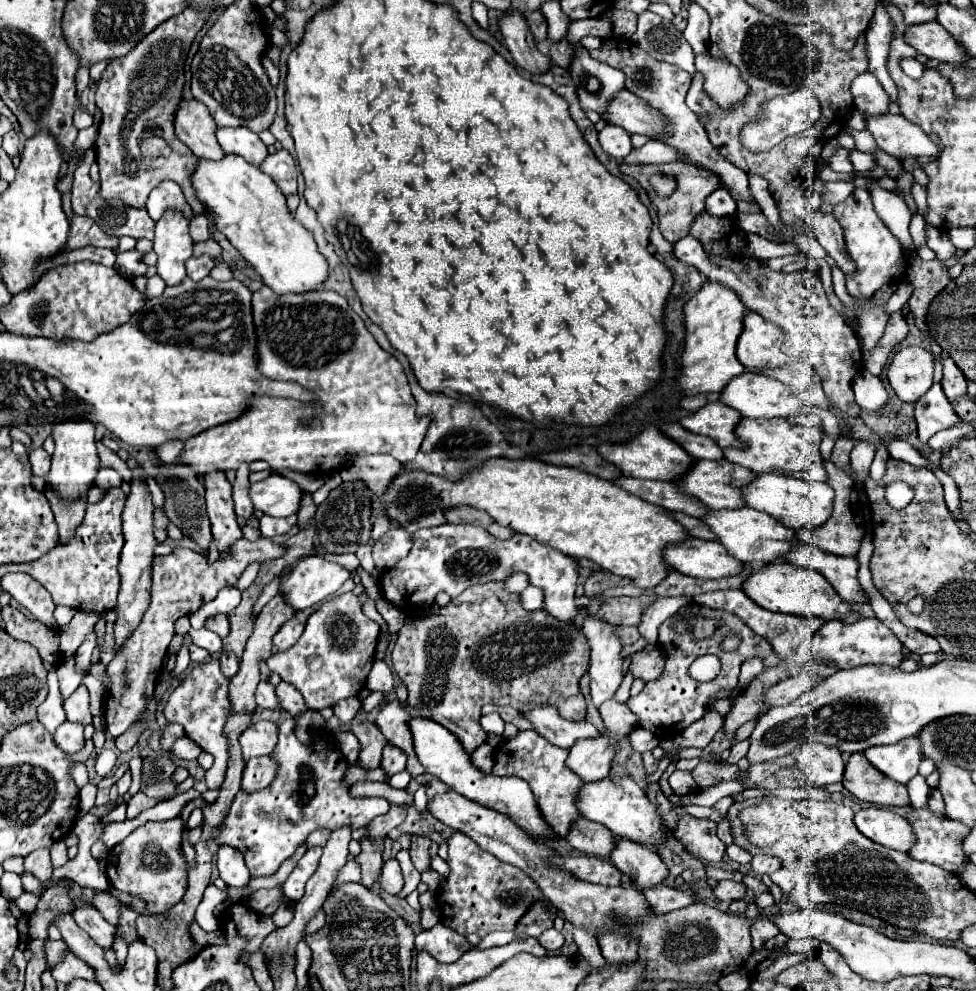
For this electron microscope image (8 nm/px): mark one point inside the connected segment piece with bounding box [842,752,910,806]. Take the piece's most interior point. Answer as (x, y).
(860, 780)

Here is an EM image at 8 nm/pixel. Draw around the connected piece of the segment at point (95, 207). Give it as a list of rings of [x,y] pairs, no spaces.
[[[90,148],[86,152],[86,158],[84,162],[80,164],[74,170],[73,182],[72,182],[72,209],[80,216],[88,216],[108,234],[108,236],[132,236],[136,240],[140,238],[148,238],[148,240],[154,240],[154,222],[152,218],[148,216],[146,208],[132,208],[132,206],[126,206],[124,202],[120,200],[104,200],[102,196],[99,196],[100,182],[92,182],[90,178],[90,167],[94,162],[94,150]]]

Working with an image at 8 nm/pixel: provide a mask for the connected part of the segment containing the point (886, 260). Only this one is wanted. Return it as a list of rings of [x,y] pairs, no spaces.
[[[856,188],[842,204],[834,208],[834,216],[840,222],[848,246],[848,254],[858,264],[858,272],[850,278],[846,278],[848,294],[854,298],[870,298],[880,286],[892,282],[896,276],[898,280],[906,278],[908,260],[904,260],[902,248],[898,238],[888,230],[886,224],[882,224],[880,216],[874,212],[872,198],[868,190]]]

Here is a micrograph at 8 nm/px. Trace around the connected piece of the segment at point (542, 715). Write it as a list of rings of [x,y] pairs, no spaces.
[[[536,706],[532,708],[532,712],[526,712],[524,716],[534,724],[540,736],[566,750],[570,750],[576,744],[576,740],[598,736],[598,730],[588,720],[564,720],[552,706]]]

